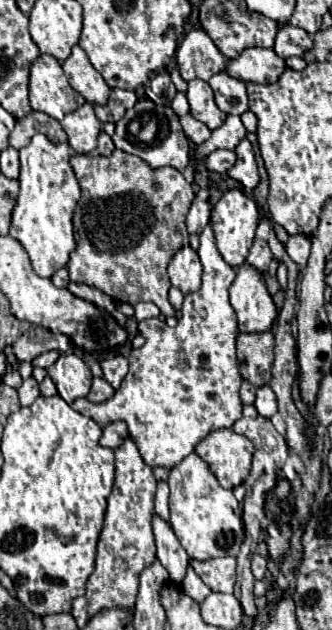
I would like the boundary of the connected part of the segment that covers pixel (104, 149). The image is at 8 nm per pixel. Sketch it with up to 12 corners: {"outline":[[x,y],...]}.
{"outline":[[105,131],[99,133],[97,153],[109,157],[115,149]]}

